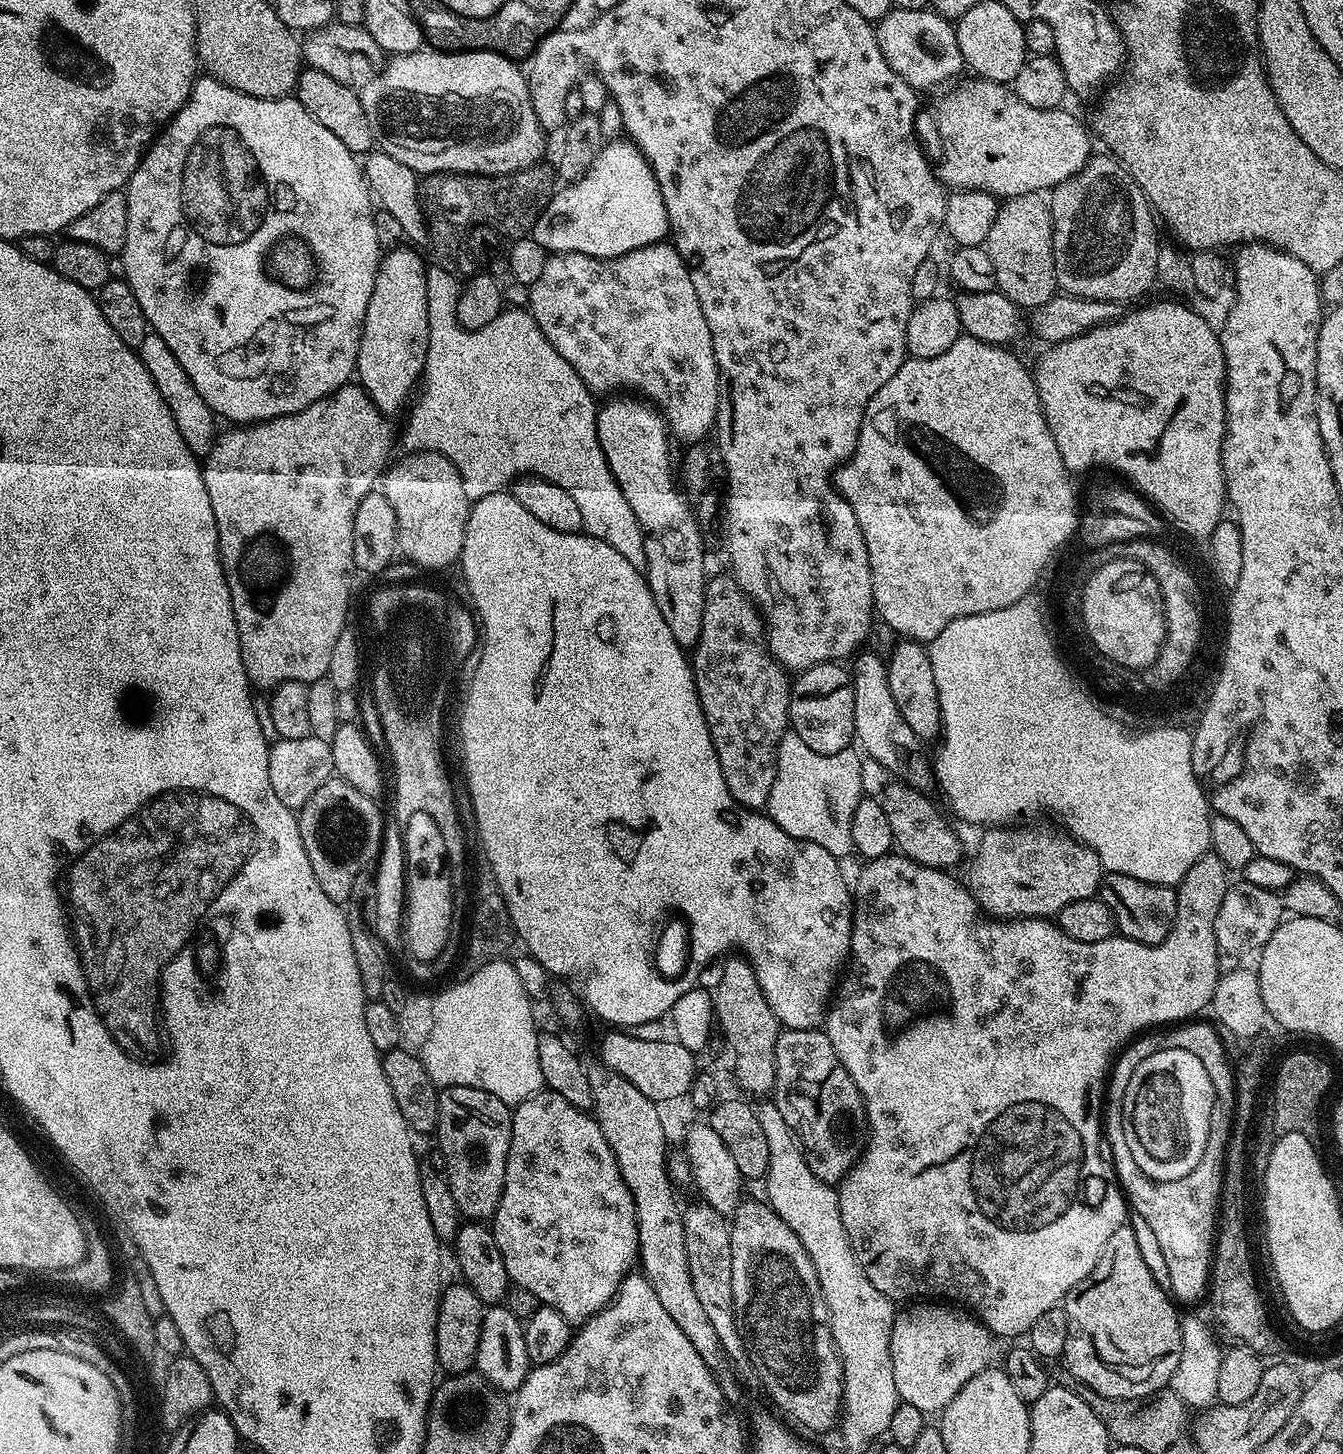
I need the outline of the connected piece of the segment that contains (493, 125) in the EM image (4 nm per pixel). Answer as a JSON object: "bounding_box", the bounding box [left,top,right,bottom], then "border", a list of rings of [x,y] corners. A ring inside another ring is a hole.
{"bounding_box":[359,50,546,176],"border":[[[421,50],[393,56],[384,66],[384,76],[366,81],[364,88],[359,89],[362,110],[366,110],[379,151],[390,154],[390,158],[398,158],[398,162],[402,162],[402,166],[410,166],[412,172],[501,176],[531,168],[543,161],[540,159],[544,156],[546,130],[538,122],[534,106],[530,106],[528,77],[515,59],[492,51]]]}

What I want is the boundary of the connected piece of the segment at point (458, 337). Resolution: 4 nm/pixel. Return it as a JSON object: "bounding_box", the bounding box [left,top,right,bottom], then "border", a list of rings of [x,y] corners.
{"bounding_box":[403,266,646,570],"border":[[[439,266],[428,268],[428,277],[426,278],[426,302],[428,303],[428,317],[430,318],[428,353],[424,363],[422,387],[419,389],[419,392],[421,391],[420,397],[418,397],[418,392],[415,397],[415,400],[417,399],[416,405],[414,405],[414,400],[411,405],[411,408],[413,407],[412,413],[409,414],[408,421],[404,424],[403,451],[408,454],[414,452],[437,452],[442,454],[458,470],[458,474],[462,478],[462,490],[466,490],[466,498],[469,502],[486,498],[486,494],[503,492],[517,478],[524,478],[529,474],[538,476],[541,480],[548,480],[554,486],[562,486],[562,490],[566,490],[566,494],[570,494],[570,498],[574,498],[574,502],[578,502],[578,510],[582,510],[583,531],[589,536],[614,546],[614,550],[618,550],[618,554],[622,554],[622,558],[626,558],[626,562],[630,562],[630,566],[643,570],[646,566],[646,546],[644,545],[642,526],[638,522],[634,510],[630,510],[618,482],[614,482],[614,474],[610,474],[606,454],[602,454],[602,446],[596,437],[598,404],[593,393],[589,392],[588,387],[582,382],[582,378],[578,378],[578,374],[574,374],[574,366],[570,366],[570,362],[566,362],[566,358],[562,358],[562,354],[558,354],[558,350],[554,350],[554,346],[550,346],[546,334],[542,334],[542,330],[531,312],[512,306],[500,312],[498,318],[494,318],[494,322],[490,322],[490,326],[482,326],[482,330],[466,330],[462,327],[458,322],[458,298],[460,297],[461,287],[461,281],[449,269]]]}

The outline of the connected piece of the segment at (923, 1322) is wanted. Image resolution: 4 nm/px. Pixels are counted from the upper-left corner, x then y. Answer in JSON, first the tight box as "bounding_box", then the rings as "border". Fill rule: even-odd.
{"bounding_box":[890,1302,994,1414],"border":[[[916,1302],[904,1306],[896,1313],[890,1334],[890,1362],[894,1366],[894,1386],[901,1401],[918,1406],[926,1414],[939,1414],[952,1401],[954,1394],[970,1382],[979,1372],[993,1363],[992,1343],[994,1337],[975,1316],[944,1302]]]}

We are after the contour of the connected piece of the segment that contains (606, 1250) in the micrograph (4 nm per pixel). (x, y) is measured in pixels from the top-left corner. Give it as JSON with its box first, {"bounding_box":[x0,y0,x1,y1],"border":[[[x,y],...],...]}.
{"bounding_box":[490,1090,640,1326],"border":[[[541,1090],[522,1103],[515,1105],[512,1113],[512,1137],[510,1138],[510,1150],[506,1158],[506,1178],[502,1198],[498,1202],[498,1210],[493,1214],[490,1227],[494,1234],[494,1242],[502,1254],[502,1262],[506,1262],[506,1274],[509,1281],[515,1287],[522,1290],[530,1290],[534,1298],[540,1300],[546,1308],[558,1310],[562,1318],[566,1318],[573,1326],[585,1324],[594,1314],[598,1314],[603,1308],[608,1307],[616,1299],[616,1292],[625,1276],[633,1271],[638,1260],[640,1247],[638,1246],[638,1226],[636,1225],[635,1205],[632,1202],[630,1190],[623,1181],[619,1172],[618,1162],[615,1160],[614,1150],[611,1149],[603,1137],[599,1122],[594,1115],[578,1106],[570,1106],[562,1094],[554,1094],[547,1090]]]}

